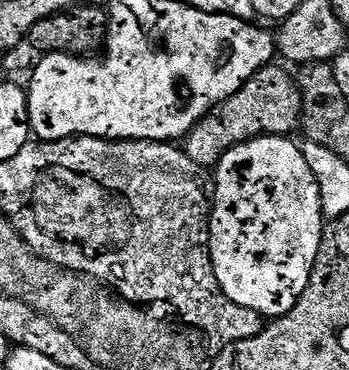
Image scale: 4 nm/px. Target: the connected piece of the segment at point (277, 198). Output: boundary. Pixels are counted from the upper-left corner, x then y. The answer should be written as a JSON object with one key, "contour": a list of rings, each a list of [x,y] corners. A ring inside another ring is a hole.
{"contour":[[[256,137],[245,141],[242,145],[236,145],[231,151],[221,156],[221,162],[215,167],[215,192],[212,194],[213,211],[209,219],[209,254],[213,260],[215,279],[221,290],[239,307],[247,307],[251,311],[261,314],[266,319],[276,319],[284,316],[295,307],[295,303],[303,295],[303,291],[309,285],[311,271],[317,262],[319,247],[321,246],[321,234],[325,232],[327,218],[321,212],[321,192],[319,183],[307,167],[305,150],[300,144],[296,145],[289,137]]]}

